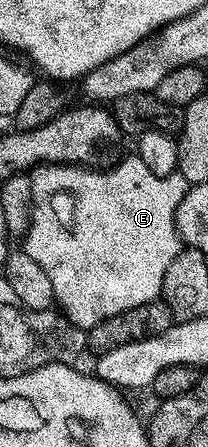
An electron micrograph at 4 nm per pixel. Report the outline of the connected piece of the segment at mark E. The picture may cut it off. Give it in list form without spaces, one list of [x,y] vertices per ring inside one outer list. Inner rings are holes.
[[[139,158],[125,160],[115,163],[105,170],[91,170],[65,164],[47,164],[33,169],[30,176],[34,203],[30,217],[30,230],[24,237],[24,243],[26,243],[24,250],[47,272],[48,278],[52,281],[52,290],[57,307],[62,315],[74,326],[85,330],[95,328],[97,324],[113,316],[121,316],[124,310],[132,310],[132,306],[144,306],[144,302],[159,299],[162,295],[164,274],[168,270],[168,266],[172,266],[172,258],[176,258],[176,254],[180,250],[178,231],[174,226],[174,215],[188,187],[185,178],[178,171],[172,172],[166,177],[157,177]]]

